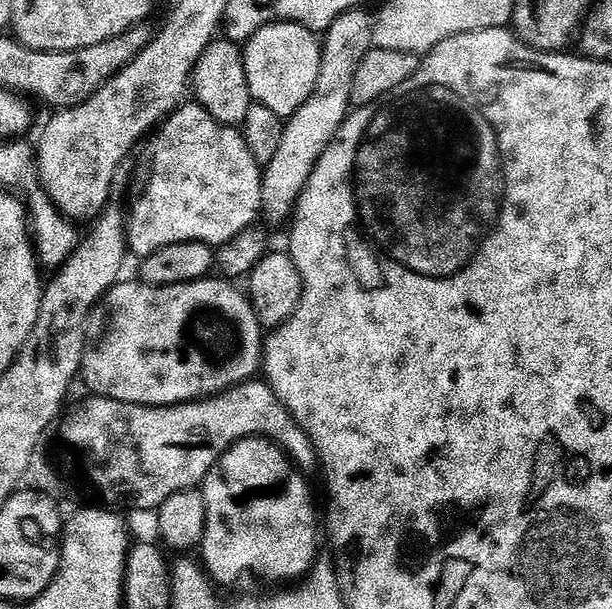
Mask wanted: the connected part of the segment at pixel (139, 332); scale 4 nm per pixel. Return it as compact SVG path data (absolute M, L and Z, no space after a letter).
M216 276L201 278L199 282L174 284L173 286L147 286L139 280L127 282L121 280L110 287L103 298L93 306L86 319L84 327L84 351L80 361L79 377L89 386L91 393L98 398L109 398L126 404L139 406L181 406L183 402L203 402L205 398L213 398L215 394L225 394L243 382L253 381L261 373L264 356L265 331L260 325L258 316L250 304L247 293L240 290L239 285L228 280L221 280Z

